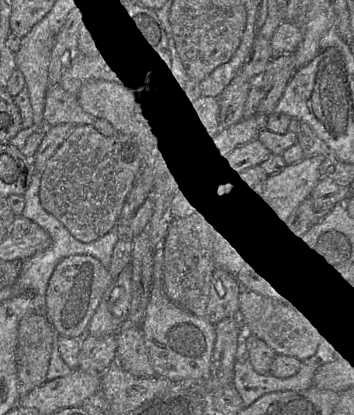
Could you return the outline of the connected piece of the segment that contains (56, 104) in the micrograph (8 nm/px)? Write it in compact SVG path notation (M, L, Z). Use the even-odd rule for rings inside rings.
M60 83L49 85L46 90L43 121L50 126L63 123L88 124L106 136L120 134L106 119L85 112L78 96L63 89Z

